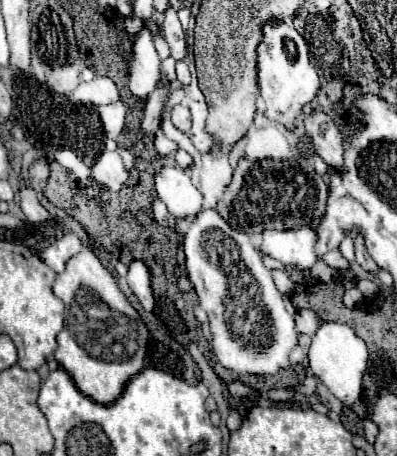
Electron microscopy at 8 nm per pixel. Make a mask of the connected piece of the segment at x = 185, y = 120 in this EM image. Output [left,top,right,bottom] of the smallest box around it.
[172,105,190,131]

